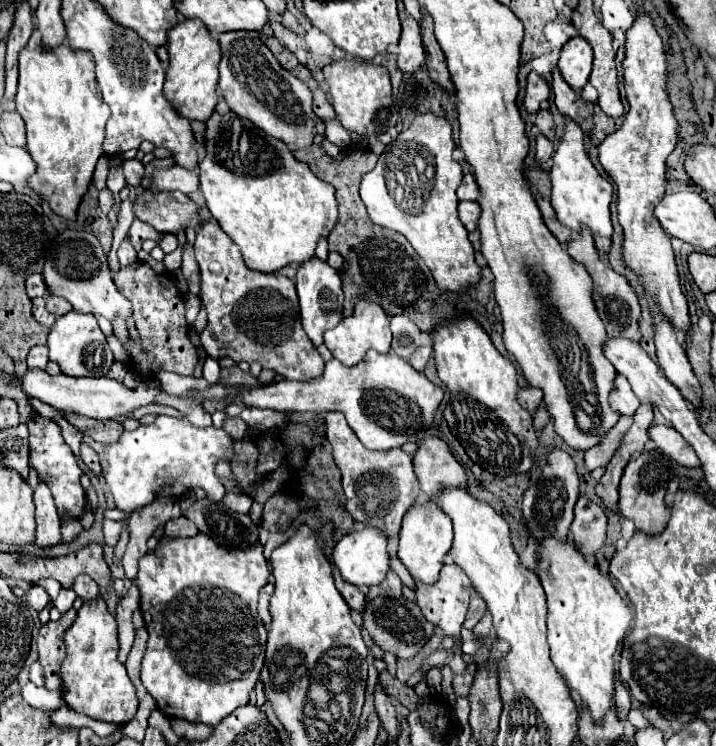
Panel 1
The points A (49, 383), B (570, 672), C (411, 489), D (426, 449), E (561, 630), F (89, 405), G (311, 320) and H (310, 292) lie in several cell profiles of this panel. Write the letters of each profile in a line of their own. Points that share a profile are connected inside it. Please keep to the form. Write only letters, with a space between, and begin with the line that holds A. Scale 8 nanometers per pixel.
A F
B E
C
D
G H

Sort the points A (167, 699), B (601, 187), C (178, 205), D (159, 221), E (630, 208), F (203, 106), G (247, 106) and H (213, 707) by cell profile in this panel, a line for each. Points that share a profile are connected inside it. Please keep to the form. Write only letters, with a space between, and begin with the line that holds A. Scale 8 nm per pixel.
A H
B
C D
E
F
G

